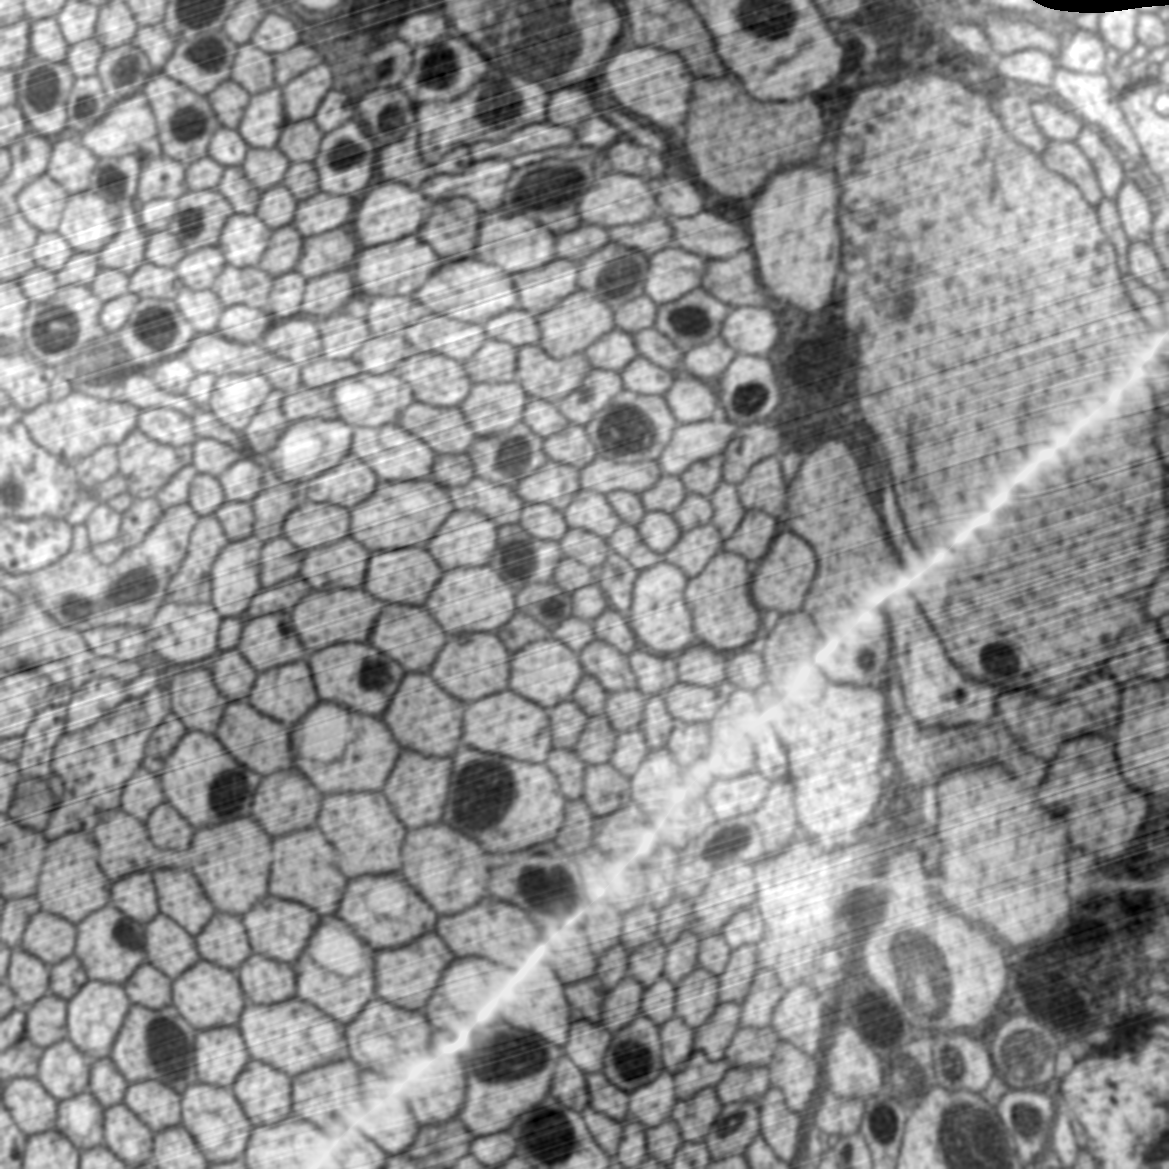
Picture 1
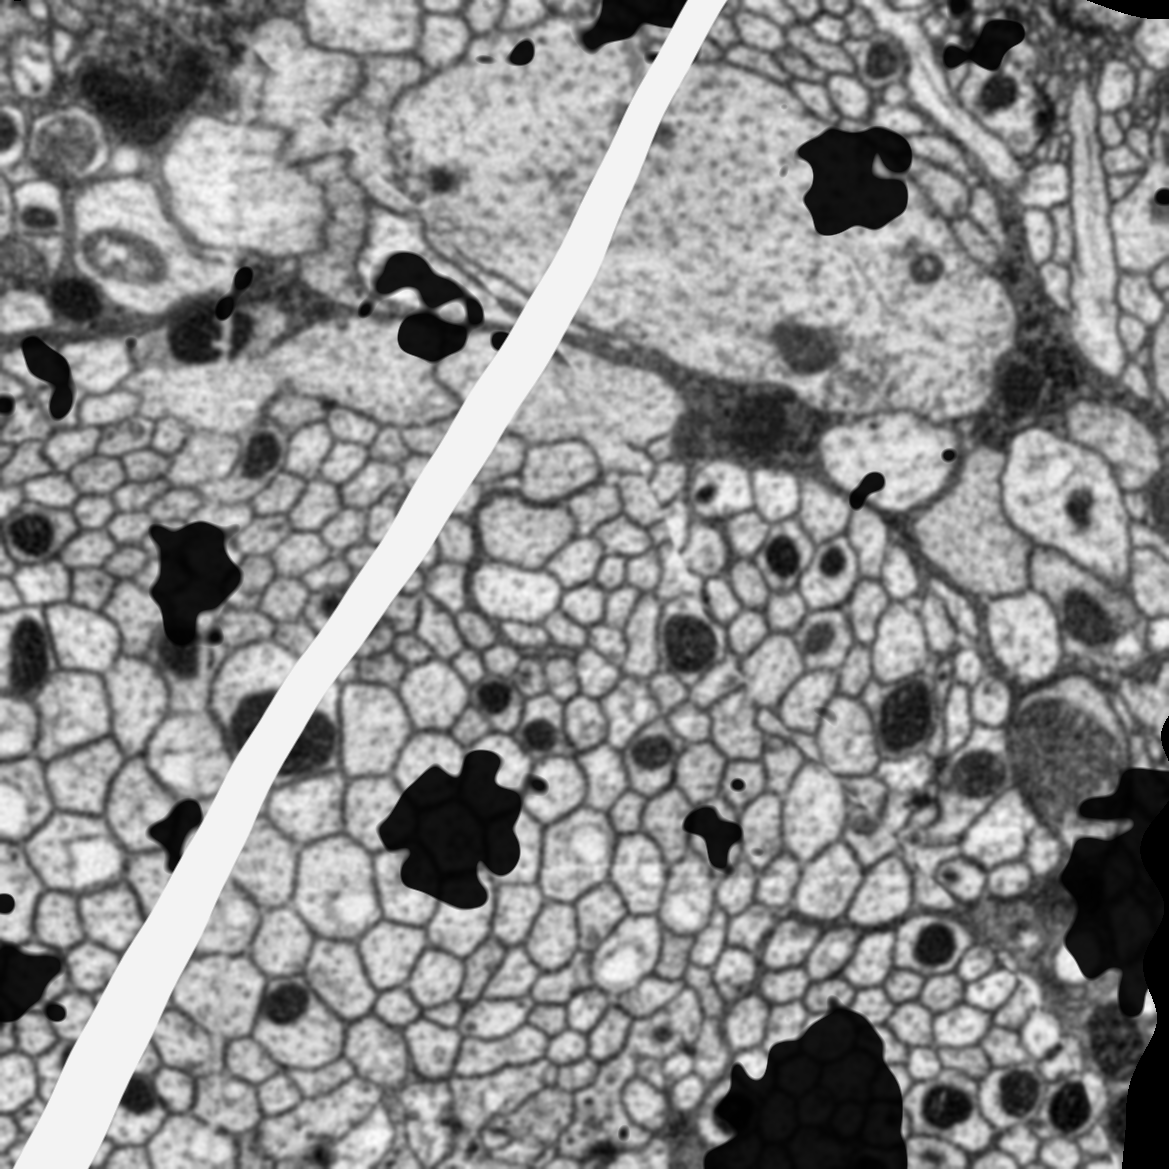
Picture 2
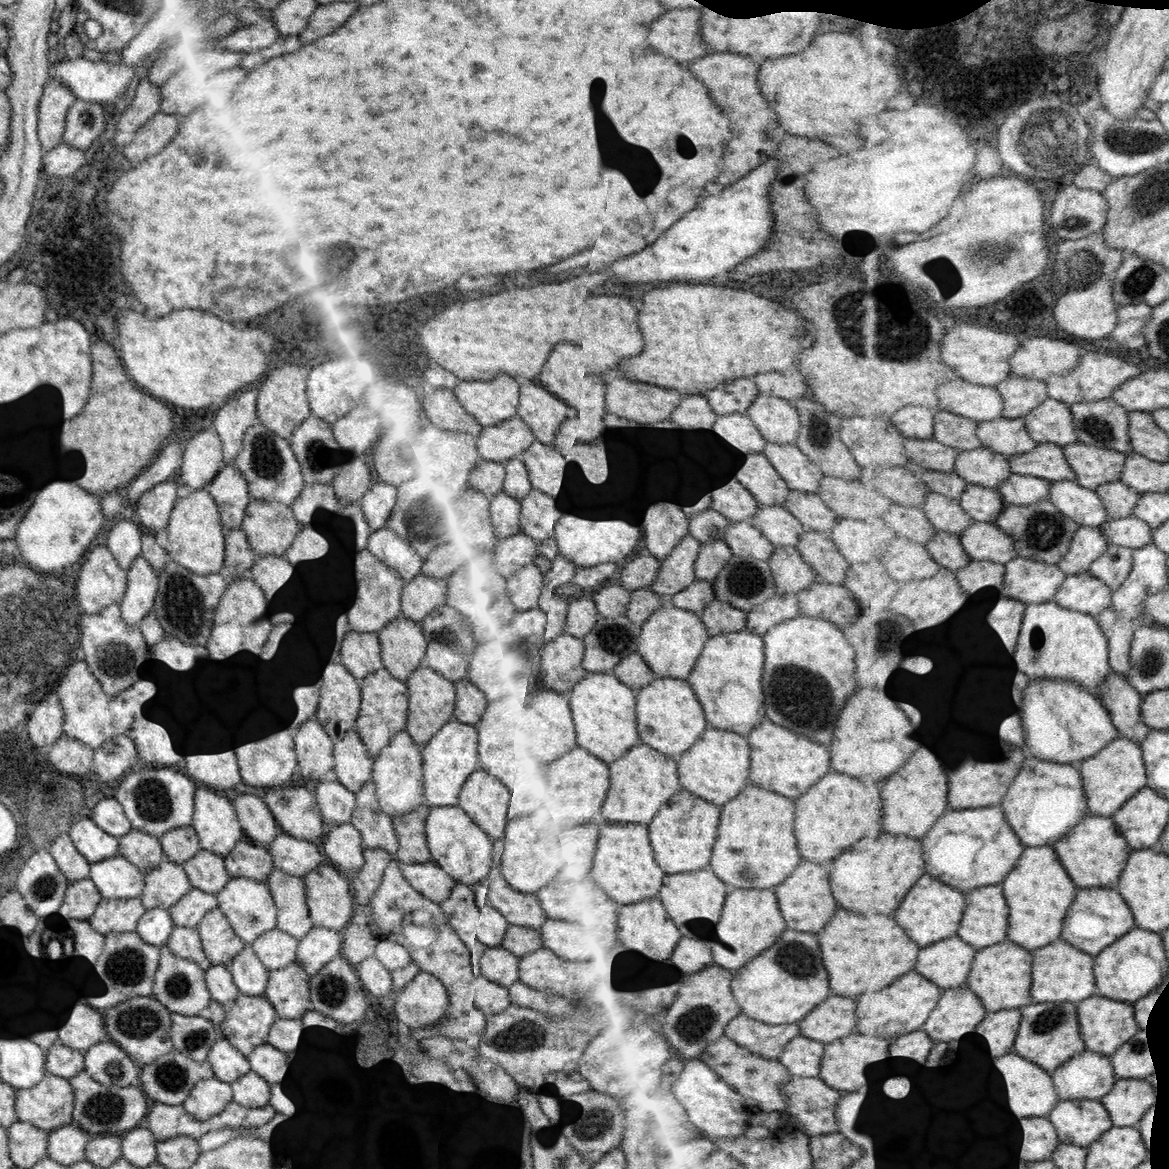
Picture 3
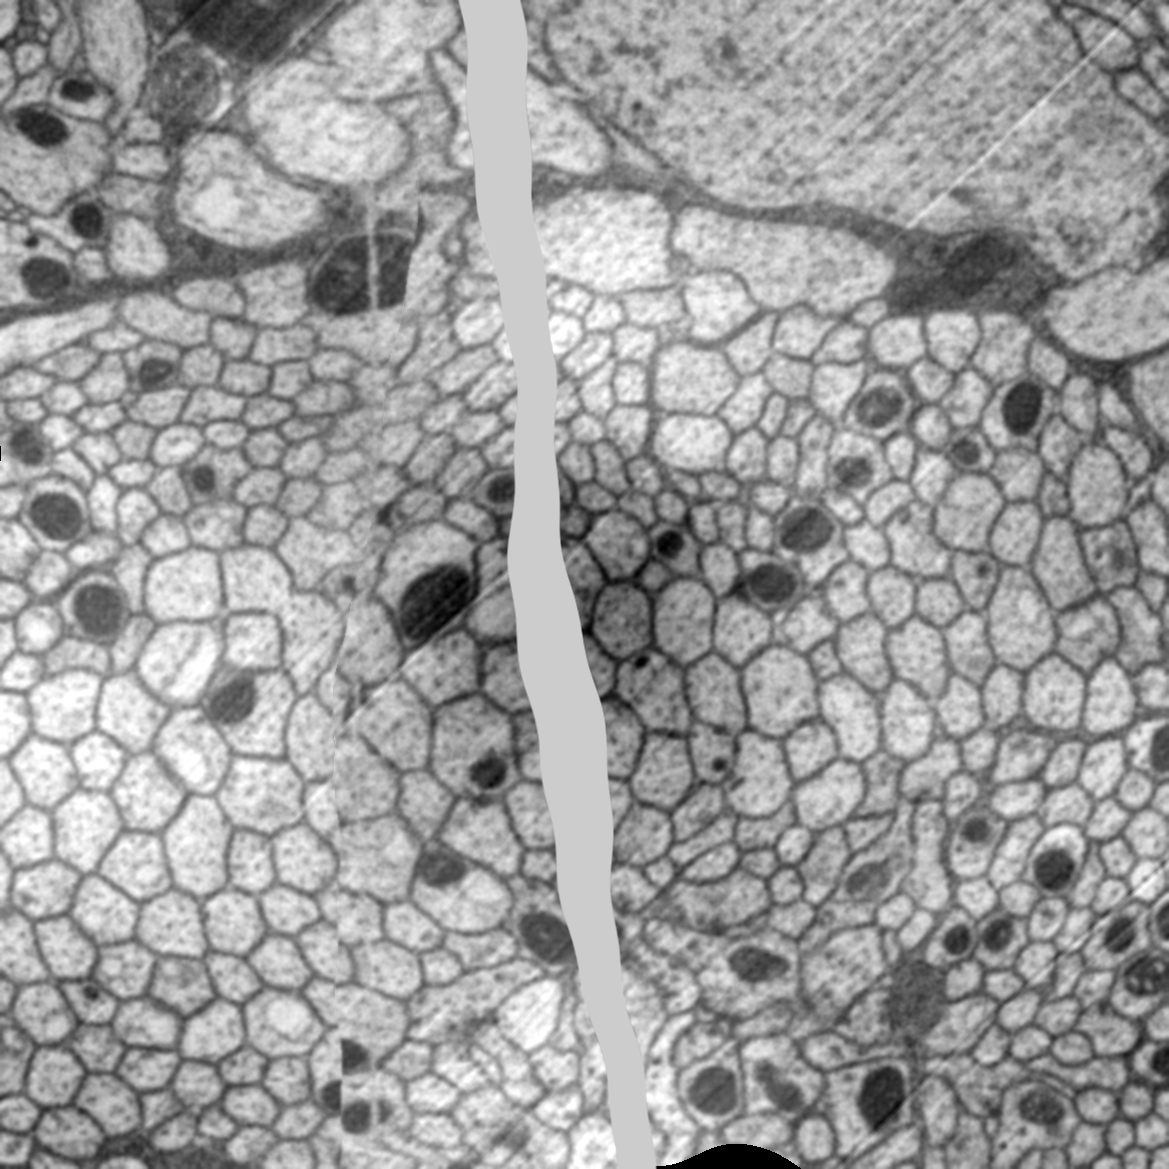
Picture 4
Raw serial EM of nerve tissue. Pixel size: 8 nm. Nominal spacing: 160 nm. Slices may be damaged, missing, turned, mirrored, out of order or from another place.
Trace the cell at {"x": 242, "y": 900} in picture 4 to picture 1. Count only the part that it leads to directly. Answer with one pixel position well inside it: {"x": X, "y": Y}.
{"x": 205, "y": 996}

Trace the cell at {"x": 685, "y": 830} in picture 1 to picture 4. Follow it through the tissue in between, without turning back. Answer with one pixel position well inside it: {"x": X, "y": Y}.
{"x": 456, "y": 376}

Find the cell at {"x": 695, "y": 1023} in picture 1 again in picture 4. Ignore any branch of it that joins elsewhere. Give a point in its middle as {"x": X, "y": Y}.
{"x": 263, "y": 411}

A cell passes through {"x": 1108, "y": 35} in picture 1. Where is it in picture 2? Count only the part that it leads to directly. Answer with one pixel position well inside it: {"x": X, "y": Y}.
{"x": 1120, "y": 159}

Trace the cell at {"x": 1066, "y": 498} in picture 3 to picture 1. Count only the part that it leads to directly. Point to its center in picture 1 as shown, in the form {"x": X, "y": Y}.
{"x": 651, "y": 1106}

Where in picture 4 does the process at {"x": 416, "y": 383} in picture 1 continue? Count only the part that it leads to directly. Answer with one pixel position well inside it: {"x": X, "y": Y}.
{"x": 917, "y": 650}

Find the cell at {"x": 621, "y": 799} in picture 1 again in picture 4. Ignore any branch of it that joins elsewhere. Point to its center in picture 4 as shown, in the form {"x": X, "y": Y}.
{"x": 460, "y": 478}

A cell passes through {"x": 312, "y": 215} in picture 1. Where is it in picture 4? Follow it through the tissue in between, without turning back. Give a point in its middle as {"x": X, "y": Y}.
{"x": 1105, "y": 765}

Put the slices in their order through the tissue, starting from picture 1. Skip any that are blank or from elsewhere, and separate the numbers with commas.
1, 2, 3, 4

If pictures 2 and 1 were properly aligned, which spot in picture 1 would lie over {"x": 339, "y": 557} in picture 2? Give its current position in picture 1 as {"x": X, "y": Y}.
{"x": 661, "y": 736}

